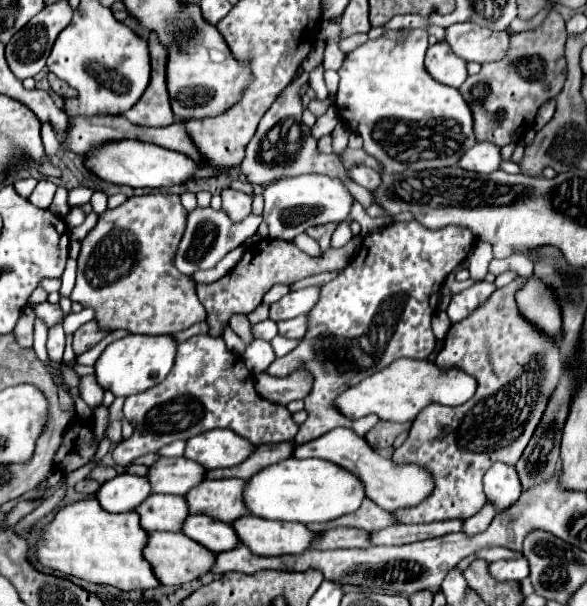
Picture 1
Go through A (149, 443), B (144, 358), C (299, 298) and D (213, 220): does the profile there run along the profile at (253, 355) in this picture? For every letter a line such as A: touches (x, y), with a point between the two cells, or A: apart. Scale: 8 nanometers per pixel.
A: touches (246, 366)
B: apart
C: apart
D: apart

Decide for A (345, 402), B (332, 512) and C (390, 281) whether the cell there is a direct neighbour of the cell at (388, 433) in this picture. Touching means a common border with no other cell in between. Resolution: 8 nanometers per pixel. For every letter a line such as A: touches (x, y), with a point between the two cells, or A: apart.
A: touches (395, 421)
B: apart
C: touches (372, 428)

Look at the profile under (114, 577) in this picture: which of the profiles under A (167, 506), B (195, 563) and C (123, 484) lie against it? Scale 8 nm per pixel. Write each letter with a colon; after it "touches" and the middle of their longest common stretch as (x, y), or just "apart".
A: touches (139, 522)
B: touches (149, 563)
C: touches (108, 510)

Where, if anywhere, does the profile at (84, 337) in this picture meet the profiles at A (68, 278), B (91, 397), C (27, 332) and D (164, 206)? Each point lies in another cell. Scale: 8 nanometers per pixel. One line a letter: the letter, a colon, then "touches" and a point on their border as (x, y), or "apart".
A: apart
B: apart
C: apart
D: touches (98, 325)

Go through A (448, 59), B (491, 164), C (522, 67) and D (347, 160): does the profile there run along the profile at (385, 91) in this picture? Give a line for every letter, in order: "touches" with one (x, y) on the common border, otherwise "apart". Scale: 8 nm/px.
A: touches (433, 76)
B: touches (465, 152)
C: touches (471, 113)
D: touches (373, 158)

